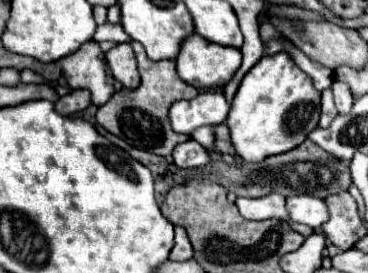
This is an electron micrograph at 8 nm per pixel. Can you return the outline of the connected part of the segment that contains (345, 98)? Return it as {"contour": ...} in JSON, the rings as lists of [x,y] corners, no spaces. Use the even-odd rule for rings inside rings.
{"contour":[[[334,82],[332,84],[332,90],[334,90],[336,108],[342,108],[342,114],[348,114],[350,112],[350,106],[352,106],[352,94],[350,94],[348,86],[342,84],[342,82]]]}

